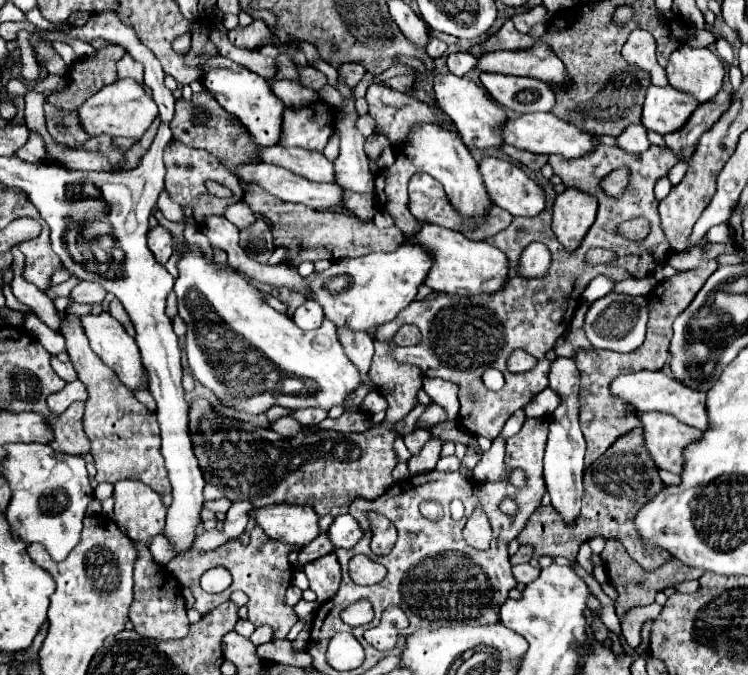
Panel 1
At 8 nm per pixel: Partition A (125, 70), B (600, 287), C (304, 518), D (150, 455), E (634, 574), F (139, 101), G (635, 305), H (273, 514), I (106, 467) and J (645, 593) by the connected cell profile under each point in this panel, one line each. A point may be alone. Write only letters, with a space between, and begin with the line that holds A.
A
B
C H
D I
E J
F
G

